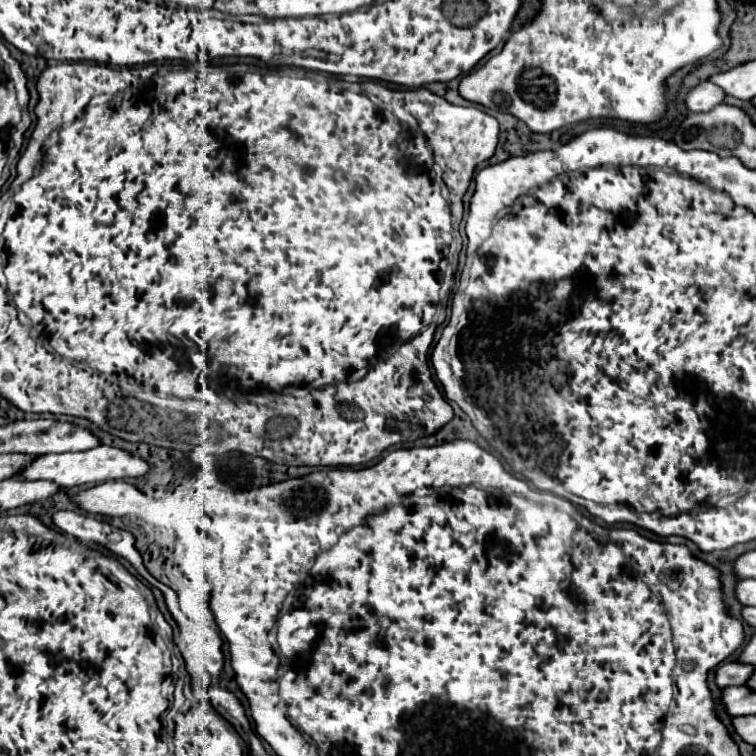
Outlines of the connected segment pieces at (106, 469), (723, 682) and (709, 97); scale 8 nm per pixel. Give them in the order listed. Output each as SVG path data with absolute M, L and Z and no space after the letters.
M98 445L94 449L88 451L80 451L80 453L58 453L62 457L54 457L54 455L42 455L42 457L34 457L22 471L20 475L24 479L46 479L56 483L58 487L76 487L76 485L96 485L96 483L104 483L104 481L114 481L114 479L126 479L126 477L142 477L144 473L150 471L150 463L138 459L136 455L116 449L116 447L106 447L106 445Z
M738 661L732 663L724 663L716 669L716 685L720 689L726 687L734 687L734 685L744 685L746 679L754 673L754 669L750 665L742 665Z
M708 81L698 83L696 87L692 87L686 95L686 109L688 111L708 111L714 105L722 103L726 97L726 93L716 87L716 85L708 85Z

